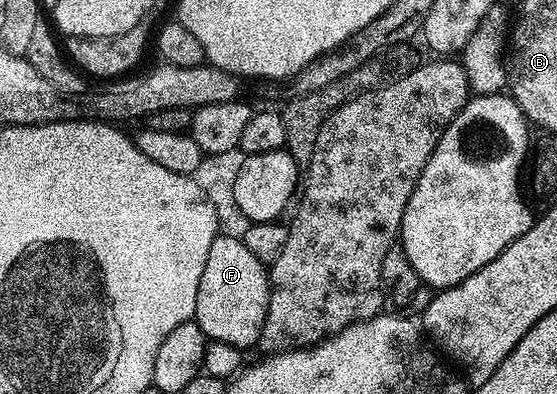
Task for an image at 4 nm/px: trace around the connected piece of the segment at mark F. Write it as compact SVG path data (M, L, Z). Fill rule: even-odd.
M218 235L207 251L203 275L199 275L199 291L195 295L193 316L206 338L219 343L231 343L242 351L251 350L261 338L269 306L269 271L251 251L247 251L240 236Z

